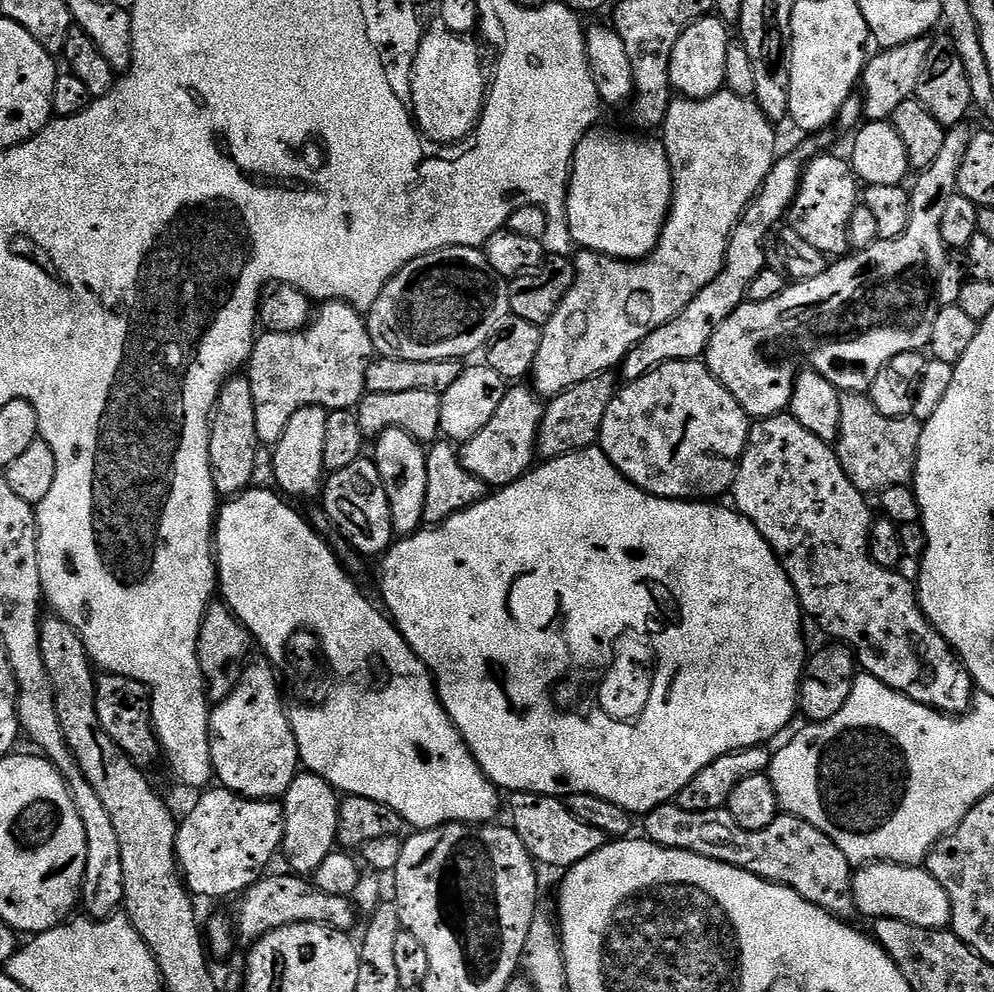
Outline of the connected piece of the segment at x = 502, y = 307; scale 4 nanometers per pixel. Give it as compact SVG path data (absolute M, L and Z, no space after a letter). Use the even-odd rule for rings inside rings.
M443 248L414 258L378 294L374 306L366 313L368 333L377 357L402 358L406 362L434 362L459 360L471 352L479 353L490 338L494 326L509 315L508 294L501 277L488 265L483 251L478 248Z

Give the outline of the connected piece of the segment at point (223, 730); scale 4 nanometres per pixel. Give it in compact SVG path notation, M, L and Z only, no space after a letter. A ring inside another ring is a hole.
M267 662L249 663L234 690L211 709L208 735L215 779L248 800L279 801L301 771L300 751L290 730L282 684L276 669Z

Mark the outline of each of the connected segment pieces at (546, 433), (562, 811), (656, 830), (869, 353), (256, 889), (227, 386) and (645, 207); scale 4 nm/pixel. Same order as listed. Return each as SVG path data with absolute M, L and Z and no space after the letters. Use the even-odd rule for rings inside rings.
M608 374L586 378L586 382L578 382L547 401L536 435L536 454L541 461L556 460L581 448L593 447L599 441L602 418L618 391L617 381L612 378Z
M514 792L507 797L506 816L507 812L509 818L512 819L509 820L510 826L518 834L518 838L522 838L522 846L526 846L533 861L540 866L549 864L552 868L560 868L559 870L570 869L578 862L590 858L590 854L597 852L606 843L602 830L594 830L594 826L586 826L586 822L578 822L578 818L570 814L567 803L555 796L543 796L537 792Z
M669 802L663 804L661 808L647 813L643 820L643 835L655 844L660 844L663 848L677 848L693 852L699 856L716 860L719 864L729 864L735 868L746 870L758 878L768 880L771 884L781 884L792 888L802 898L806 898L806 902L826 910L831 916L848 918L848 915L853 915L853 865L849 864L846 854L842 854L842 850L838 850L836 843L830 838L826 838L826 834L822 834L822 830L814 830L814 826L810 826L810 822L806 822L802 818L781 814L776 817L774 822L770 822L770 826L766 826L766 830L751 832L750 830L742 830L736 825L734 818L730 818L727 807L706 810L705 812L687 812L674 802Z
M963 123L947 129L946 142L942 142L942 150L939 151L938 158L935 159L932 166L923 169L917 175L920 177L917 178L916 185L911 185L908 197L908 228L902 234L898 234L898 238L893 240L877 239L876 243L871 244L869 248L853 251L851 254L829 263L827 270L818 274L818 278L789 283L782 290L782 294L778 294L778 298L770 298L770 302L742 303L738 306L738 310L734 310L734 314L730 314L730 318L726 318L726 322L722 322L722 326L718 326L718 330L714 330L714 338L710 338L706 353L708 369L712 371L713 376L716 377L717 382L723 388L730 390L730 394L734 394L738 406L742 406L742 410L748 417L764 420L767 416L781 415L792 403L792 385L796 383L796 377L802 366L807 366L811 371L825 376L841 393L864 394L867 393L869 386L874 382L874 378L878 378L878 370L882 370L882 366L886 366L886 362L890 362L890 358L898 358L898 354L920 352L927 349L928 326L930 323L928 303L930 305L933 303L936 274L940 271L946 259L946 249L942 242L942 214L946 210L946 201L957 192L956 175L958 174L958 166L966 154L966 146L970 146L970 138L973 133L973 129L968 127L967 123Z
M299 874L272 875L265 875L258 883L251 884L239 897L240 909L234 915L234 927L241 945L251 946L267 932L291 924L321 924L339 932L353 931L352 923L358 916L349 897L322 894L311 879Z
M237 374L220 388L215 409L210 417L210 470L217 497L235 498L247 492L256 476L256 451L262 448L254 426L254 394L250 394L247 375Z
M593 127L592 131L585 132L578 142L576 153L572 155L572 170L568 177L568 229L572 235L573 245L585 252L597 252L603 256L611 256L614 260L643 260L645 256L651 256L656 249L656 243L660 237L660 229L664 227L664 219L668 216L668 207L672 204L672 171L668 155L663 143L659 139L647 140L647 135L632 134L627 136L624 132L611 132L608 128Z

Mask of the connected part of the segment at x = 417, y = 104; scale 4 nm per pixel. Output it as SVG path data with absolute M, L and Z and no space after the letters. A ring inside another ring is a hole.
M451 34L430 36L418 55L417 71L408 83L410 95L406 100L412 101L414 114L420 116L420 122L416 122L420 136L438 142L462 136L474 123L482 88L482 66L476 64L470 40L456 40Z

